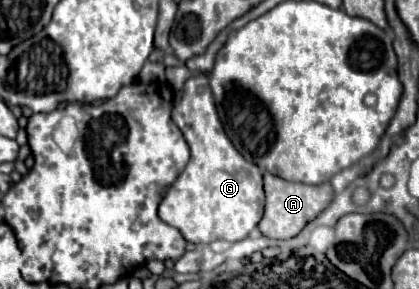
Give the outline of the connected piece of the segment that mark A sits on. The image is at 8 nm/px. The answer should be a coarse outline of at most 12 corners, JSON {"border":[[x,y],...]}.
{"border":[[264,172],[260,232],[296,236],[334,198],[312,186]]}

